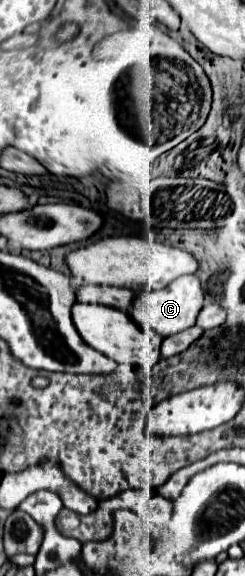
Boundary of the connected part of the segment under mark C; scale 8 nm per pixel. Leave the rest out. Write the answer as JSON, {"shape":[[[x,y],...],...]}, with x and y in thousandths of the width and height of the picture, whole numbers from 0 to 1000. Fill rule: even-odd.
{"shape":[[[747,477],[714,488],[698,488],[698,495],[682,495],[682,502],[559,509],[551,523],[535,526],[527,547],[551,550],[559,564],[576,564],[576,568],[600,564],[657,585],[690,585],[690,582],[714,582],[714,578],[796,564],[796,550],[820,533],[829,533],[829,505],[820,505],[812,484],[796,477]]]}

